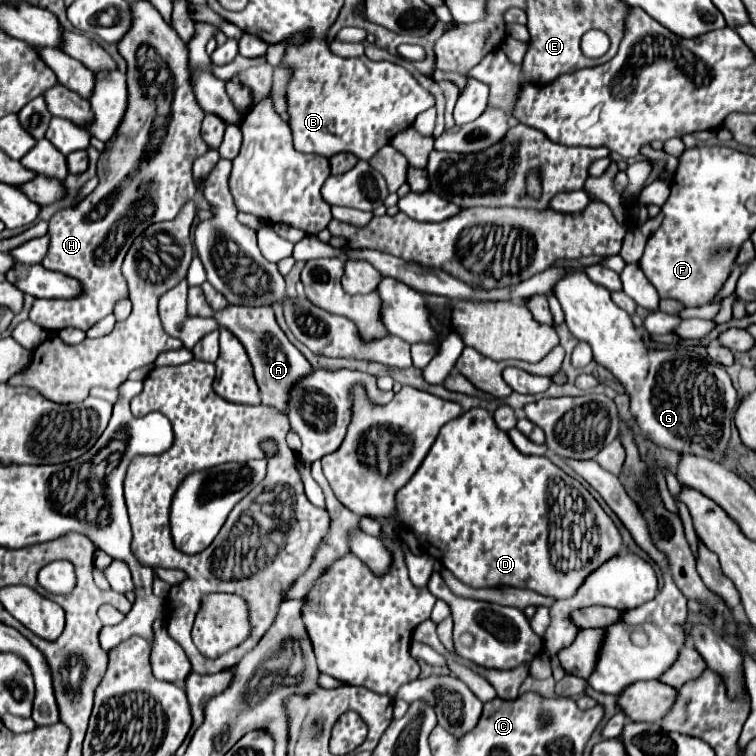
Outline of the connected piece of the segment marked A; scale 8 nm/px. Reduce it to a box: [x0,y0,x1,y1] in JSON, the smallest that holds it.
[188,287,312,415]

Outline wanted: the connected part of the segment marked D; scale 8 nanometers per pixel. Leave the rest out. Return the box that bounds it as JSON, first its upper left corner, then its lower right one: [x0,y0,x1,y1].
[378,409,622,599]

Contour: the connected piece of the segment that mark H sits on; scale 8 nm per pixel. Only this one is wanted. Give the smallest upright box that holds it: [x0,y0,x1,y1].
[30,1,208,333]

